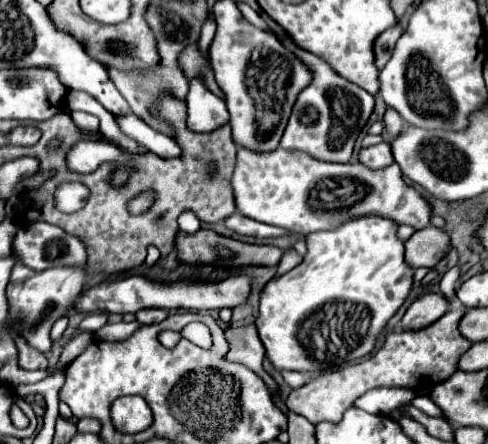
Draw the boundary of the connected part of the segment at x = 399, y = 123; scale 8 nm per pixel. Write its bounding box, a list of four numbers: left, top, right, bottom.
[384,108,404,136]

